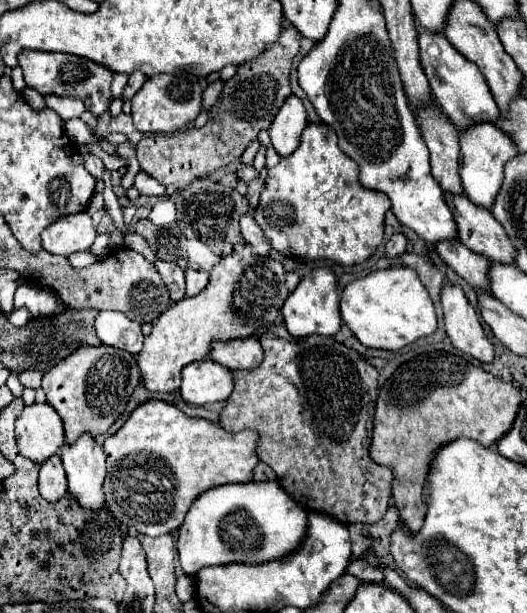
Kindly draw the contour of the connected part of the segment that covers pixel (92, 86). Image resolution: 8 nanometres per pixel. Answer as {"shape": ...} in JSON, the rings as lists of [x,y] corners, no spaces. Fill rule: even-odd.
{"shape":[[[24,49],[18,55],[18,65],[24,71],[26,85],[40,95],[60,95],[60,97],[80,97],[86,103],[86,109],[96,117],[108,111],[110,107],[110,81],[112,71],[70,53],[48,53],[48,51],[30,51]]]}

